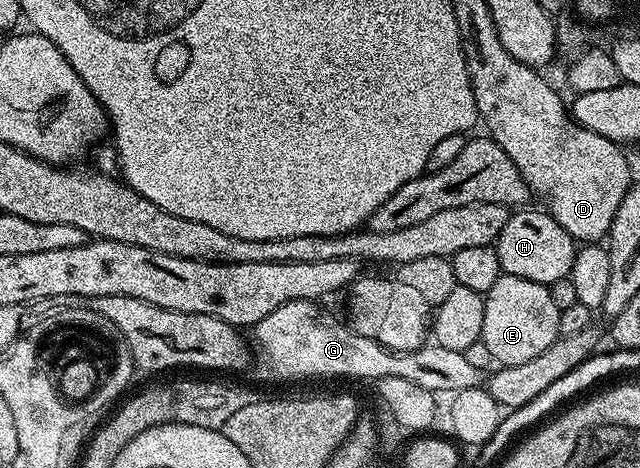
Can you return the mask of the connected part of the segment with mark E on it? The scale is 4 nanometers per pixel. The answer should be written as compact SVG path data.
M519 277L498 278L493 289L484 295L484 327L481 341L488 343L495 362L502 365L519 365L528 359L536 359L544 347L548 347L559 336L558 315L560 310L552 303L549 288Z

